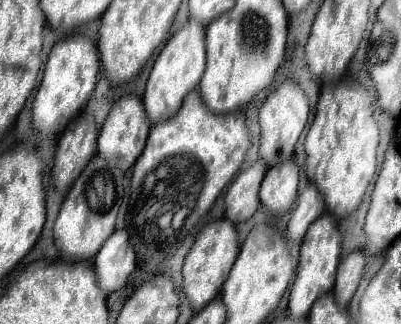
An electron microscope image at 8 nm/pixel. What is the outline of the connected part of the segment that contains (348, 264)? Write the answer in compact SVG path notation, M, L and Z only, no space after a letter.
M353 251L341 261L337 281L335 281L335 287L333 287L335 301L339 301L339 305L343 305L343 307L349 305L349 301L355 295L357 285L361 281L365 263L367 263L367 259L365 259L363 251Z

